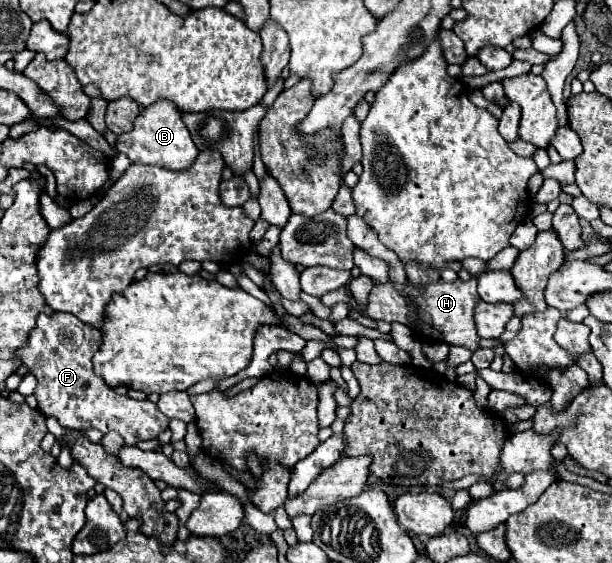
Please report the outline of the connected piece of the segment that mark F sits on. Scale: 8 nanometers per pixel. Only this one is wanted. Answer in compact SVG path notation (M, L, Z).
M53 313L37 319L37 327L31 331L29 343L19 351L17 359L37 377L35 397L39 409L47 417L55 417L65 429L99 429L101 433L117 431L127 445L157 439L157 435L169 427L169 419L155 407L155 403L133 401L127 395L119 395L99 375L95 375L91 359L99 351L101 341L101 331L79 323L75 315Z

